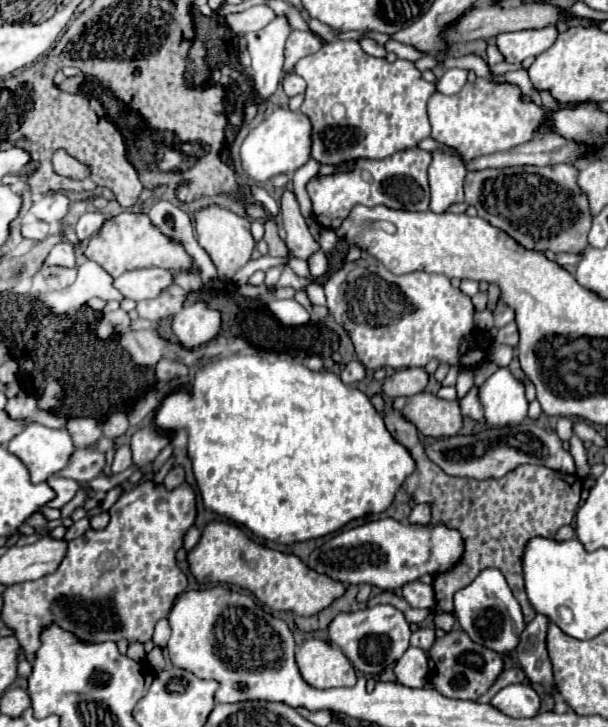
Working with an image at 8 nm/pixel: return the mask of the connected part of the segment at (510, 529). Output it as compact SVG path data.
M386 407L384 421L392 437L410 451L416 463L414 473L406 479L406 489L412 501L430 505L430 525L456 529L464 539L464 553L460 561L452 569L434 575L432 589L436 595L436 609L452 613L452 595L466 587L482 569L496 567L504 573L508 587L518 599L524 623L530 623L536 613L530 609L526 593L522 593L522 567L518 561L518 557L522 557L522 545L526 545L530 537L554 537L562 525L572 523L580 503L582 481L576 475L558 473L542 465L518 465L518 469L500 479L456 479L442 473L442 469L438 469L432 461L426 461L418 431L410 425L410 421L406 421L400 413L394 413L390 407Z

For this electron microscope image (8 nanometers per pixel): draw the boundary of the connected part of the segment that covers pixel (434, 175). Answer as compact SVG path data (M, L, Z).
M432 153L432 165L428 167L430 179L430 211L444 213L450 205L464 201L464 175L462 159L450 153Z

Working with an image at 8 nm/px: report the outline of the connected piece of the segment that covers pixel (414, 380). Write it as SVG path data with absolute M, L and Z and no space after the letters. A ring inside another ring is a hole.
M400 369L392 377L386 377L382 383L382 393L390 399L400 395L416 395L426 389L428 373L424 369Z

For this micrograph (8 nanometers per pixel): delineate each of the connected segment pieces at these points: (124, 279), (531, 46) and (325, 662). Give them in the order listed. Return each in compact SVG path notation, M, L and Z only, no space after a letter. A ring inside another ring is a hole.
M144 267L144 269L134 269L126 271L120 277L114 279L114 287L124 295L134 301L144 301L144 299L154 299L162 289L172 285L172 275L166 269L154 269L154 267Z
M556 27L536 29L536 31L516 31L502 33L496 37L496 47L504 55L506 63L520 63L526 57L536 57L544 53L558 37Z
M322 639L304 641L296 651L296 661L304 681L316 689L350 687L356 683L356 671L346 655Z

